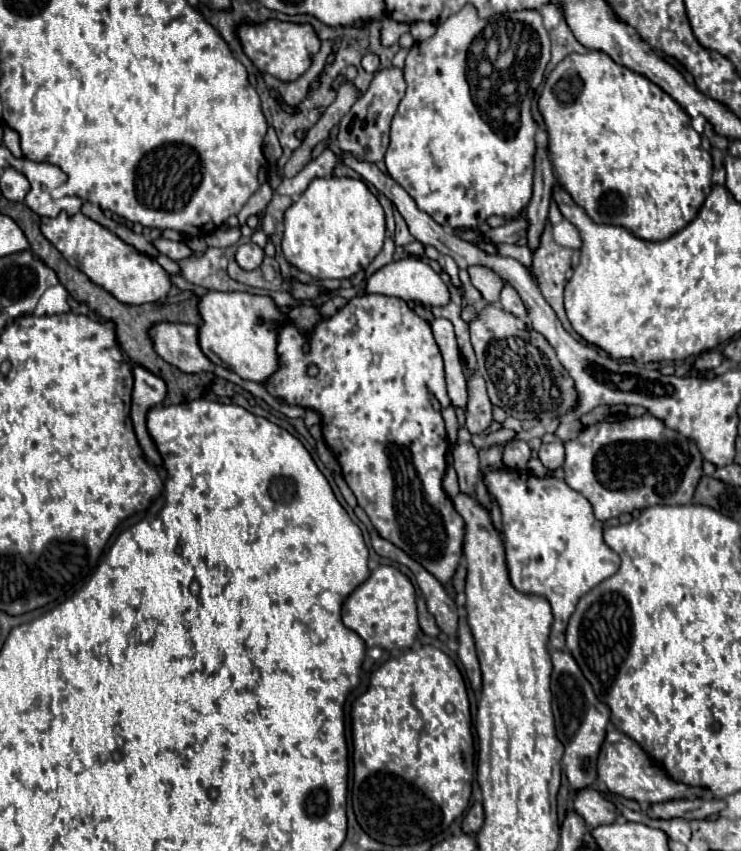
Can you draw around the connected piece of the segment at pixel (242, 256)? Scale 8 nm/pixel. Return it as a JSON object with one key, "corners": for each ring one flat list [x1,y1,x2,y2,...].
{"corners":[[255,243,239,245,239,247,237,247,237,255,235,255,239,267,245,269,245,271,253,271,253,269,257,269,257,267,261,265,263,257,265,257,263,249,261,249,259,245,255,245]]}

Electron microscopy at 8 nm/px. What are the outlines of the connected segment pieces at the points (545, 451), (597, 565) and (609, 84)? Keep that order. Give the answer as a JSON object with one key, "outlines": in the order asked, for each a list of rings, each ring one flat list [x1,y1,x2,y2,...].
{"outlines":[[[553,441,553,443,541,445,541,449,539,449,539,459,541,459,541,463,543,463,549,471,561,467,563,461,565,461,563,443,561,443,561,441]],[[485,469,485,483,487,483,487,489,489,493,499,501,499,507,501,507,501,513,503,513,503,539,505,539,505,553,507,553,507,567,509,567,509,575,511,575,511,583,523,591,523,593,535,593,535,595,543,595,549,603,551,603,551,609,553,609,553,627,551,627,551,647,553,649,565,649,565,629,567,629,567,623,569,623,569,617,571,617,571,611,575,611,575,603,587,593,591,591,591,587,595,587,595,583,601,583,603,579,607,579,609,575,613,575,617,569,619,569,619,555,605,545,603,541,603,523,599,519,595,519,593,515,593,507,591,503,577,491,573,491,563,479,555,479,551,475,547,477,537,477,529,471,523,471,523,469,509,469,505,473,501,473,499,469]],[[587,51,587,53,571,53,567,55,545,79,543,93,539,97,539,113,543,115,547,135,549,135,549,157,557,175,559,185,573,197,577,205,585,209,585,213,595,221,595,223,611,223,629,229,633,235,647,239,647,241,663,241,669,239,673,233,681,231,695,215,699,213,699,207,703,205,703,199,711,193,711,155,701,147,701,137,699,133,691,127,691,117,687,111,671,99,661,87,651,83,647,77,615,63,607,53,603,51]]]}

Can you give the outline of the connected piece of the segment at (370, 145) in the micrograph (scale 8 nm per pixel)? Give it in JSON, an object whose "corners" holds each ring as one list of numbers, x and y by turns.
{"corners":[[389,67,389,69,377,71,369,89,353,103,349,113,345,113,339,123,339,135,337,135,339,149,353,153,361,161,371,161,371,163,381,161,385,157,387,143,389,143,389,125,397,111,399,101,405,95,405,89,407,89,407,83,403,79,403,69]]}

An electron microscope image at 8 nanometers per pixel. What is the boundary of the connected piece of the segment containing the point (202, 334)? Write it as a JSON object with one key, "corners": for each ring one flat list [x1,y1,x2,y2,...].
{"corners":[[209,291,201,297,199,313,203,315,203,325,199,329,199,345,203,353,215,365,235,371,241,379,265,385,279,369,277,335,287,323,287,315,277,307,277,303,269,295]]}

